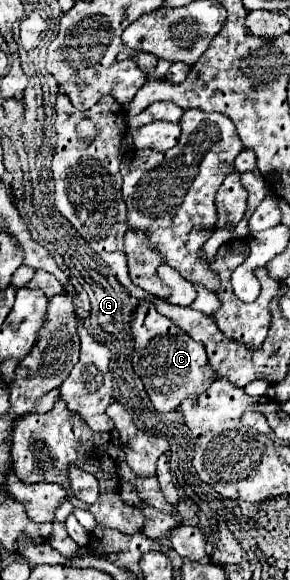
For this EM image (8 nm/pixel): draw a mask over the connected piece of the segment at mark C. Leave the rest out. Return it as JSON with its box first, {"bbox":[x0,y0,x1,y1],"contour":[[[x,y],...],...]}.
{"bbox":[131,302,217,412],"contour":[[[151,302],[139,304],[131,330],[135,338],[135,350],[131,356],[133,370],[143,380],[149,400],[153,402],[153,408],[157,412],[175,410],[181,400],[189,398],[191,394],[203,394],[217,380],[215,372],[209,366],[203,344],[189,338],[169,318],[161,316]]]}

